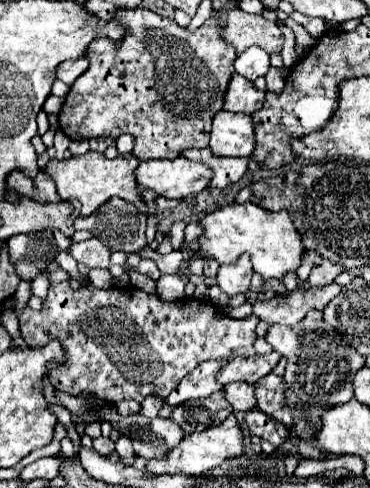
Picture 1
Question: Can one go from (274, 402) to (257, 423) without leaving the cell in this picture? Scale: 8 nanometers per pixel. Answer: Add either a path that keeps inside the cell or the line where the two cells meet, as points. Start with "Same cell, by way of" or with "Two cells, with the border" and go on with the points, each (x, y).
Two cells, with the border (256, 408), (268, 415), (268, 417), (272, 417), (272, 419), (285, 425), (285, 428), (288, 428), (293, 436)

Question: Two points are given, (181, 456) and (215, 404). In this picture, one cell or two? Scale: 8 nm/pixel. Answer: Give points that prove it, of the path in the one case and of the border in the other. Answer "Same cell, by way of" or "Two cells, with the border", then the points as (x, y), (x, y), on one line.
Two cells, with the border (185, 435), (191, 435), (192, 433), (207, 429), (209, 426), (217, 425), (233, 414)

